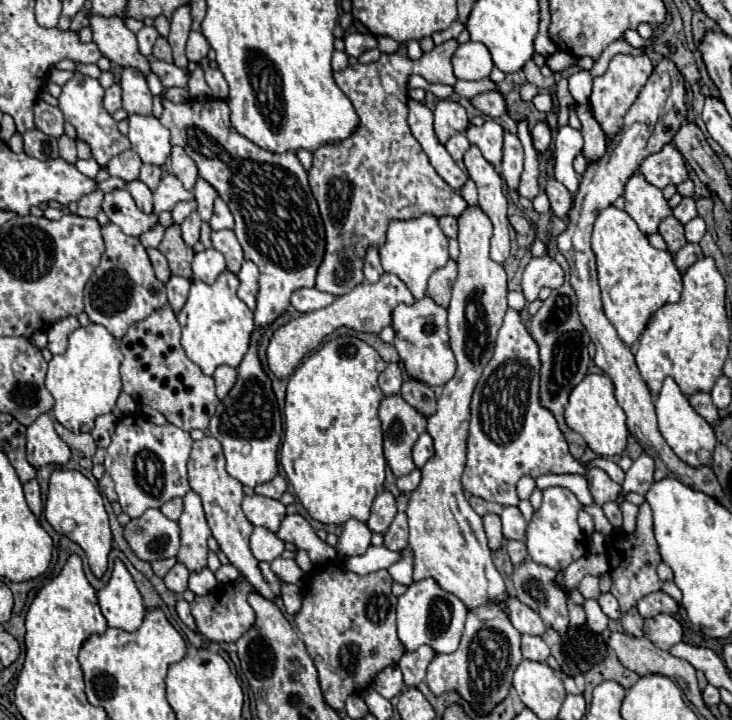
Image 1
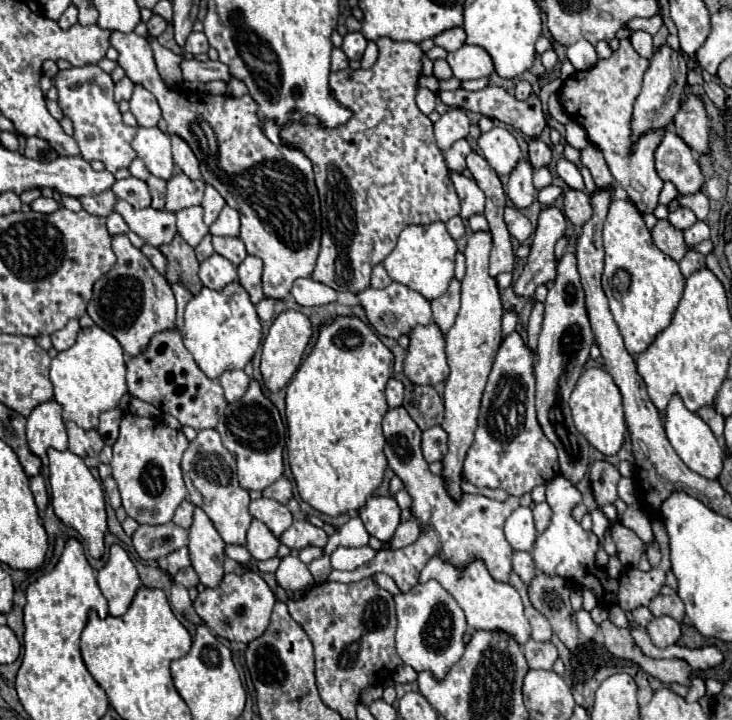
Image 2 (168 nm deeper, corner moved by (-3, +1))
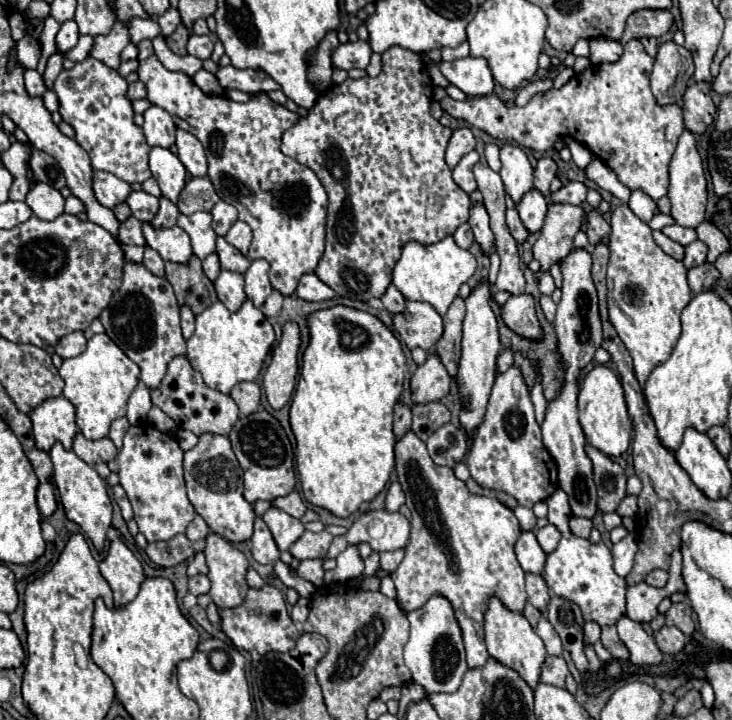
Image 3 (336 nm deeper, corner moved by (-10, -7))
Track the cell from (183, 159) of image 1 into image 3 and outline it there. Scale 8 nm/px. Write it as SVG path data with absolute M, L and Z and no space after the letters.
M178 128L176 146L178 146L178 158L184 164L184 168L192 176L206 176L206 156L200 140L194 134Z

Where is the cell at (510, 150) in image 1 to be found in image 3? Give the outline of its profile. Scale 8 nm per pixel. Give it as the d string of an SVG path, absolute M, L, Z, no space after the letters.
M530 190L522 202L516 206L518 214L520 214L520 220L524 224L524 228L532 234L532 232L538 232L542 228L542 222L546 218L546 198L538 192L538 190Z

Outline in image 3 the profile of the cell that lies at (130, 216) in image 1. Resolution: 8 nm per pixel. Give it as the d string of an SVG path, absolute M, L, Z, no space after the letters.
M144 224L144 238L146 238L146 244L150 248L158 250L162 260L170 260L170 262L176 262L176 264L186 264L192 256L190 236L178 226L156 230L150 224Z

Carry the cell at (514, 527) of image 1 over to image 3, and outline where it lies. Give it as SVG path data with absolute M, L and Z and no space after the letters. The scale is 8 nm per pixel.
M522 532L518 542L516 542L516 556L524 572L528 574L542 574L544 572L544 562L546 554L540 548L534 532Z

